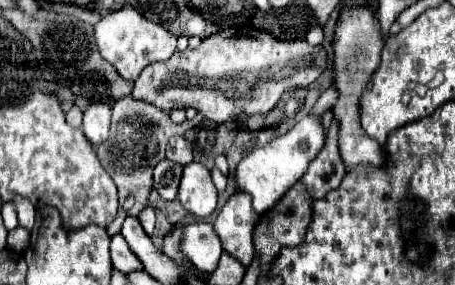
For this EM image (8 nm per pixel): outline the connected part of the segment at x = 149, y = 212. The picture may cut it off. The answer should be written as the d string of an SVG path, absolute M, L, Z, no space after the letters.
M146 206L142 212L140 212L140 222L142 222L142 228L144 228L144 232L150 236L152 234L152 230L154 230L154 222L156 222L156 216L154 216L154 208L150 208L150 206Z

